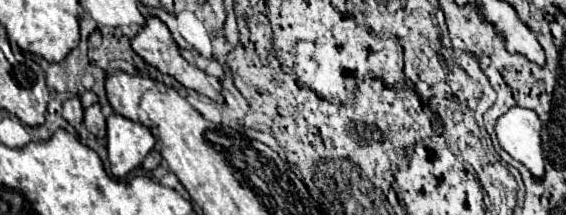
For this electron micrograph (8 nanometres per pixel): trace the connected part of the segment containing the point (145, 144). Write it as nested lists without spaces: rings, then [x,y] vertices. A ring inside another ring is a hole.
[[[112,113],[106,119],[106,123],[108,123],[106,147],[108,147],[110,171],[114,177],[124,179],[154,149],[156,139],[152,137],[148,127],[116,113]]]

